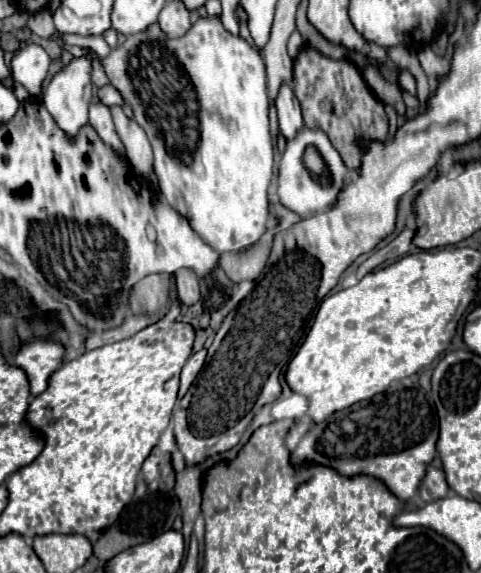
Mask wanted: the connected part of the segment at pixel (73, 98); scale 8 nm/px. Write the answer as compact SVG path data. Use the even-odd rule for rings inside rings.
M84 54L78 58L72 58L70 64L66 64L58 74L54 74L48 88L42 92L44 106L56 120L56 124L68 134L74 136L84 124L88 124L88 106L92 98L92 56Z

